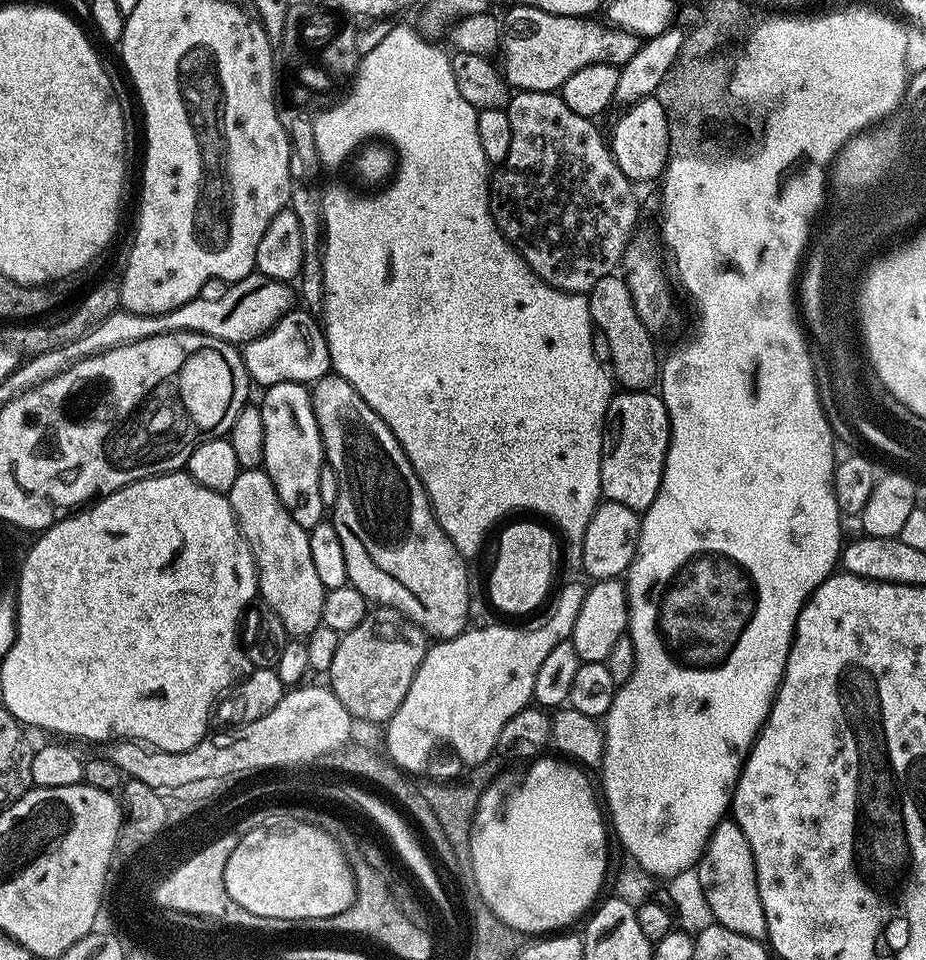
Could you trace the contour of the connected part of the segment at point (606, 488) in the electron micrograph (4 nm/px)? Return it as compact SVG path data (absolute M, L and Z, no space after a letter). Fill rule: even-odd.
M617 391L604 419L604 445L600 463L601 497L643 514L654 502L664 477L669 435L668 407L655 391Z

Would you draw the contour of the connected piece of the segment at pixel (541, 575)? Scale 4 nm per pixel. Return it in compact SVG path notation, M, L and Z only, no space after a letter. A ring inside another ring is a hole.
M524 519L528 520L520 520L517 524L505 523L499 529L501 532L500 541L496 544L496 561L492 564L492 573L486 576L486 596L497 613L500 611L509 612L512 616L524 616L534 611L544 599L547 601L553 591L552 575L556 572L553 529L535 519Z

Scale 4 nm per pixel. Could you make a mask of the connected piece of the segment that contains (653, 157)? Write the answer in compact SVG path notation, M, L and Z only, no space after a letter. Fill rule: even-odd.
M650 95L631 101L625 107L628 109L617 118L612 136L610 132L610 147L618 170L622 170L622 174L626 174L626 178L637 185L644 184L647 180L659 181L667 168L670 146L669 109L663 99L656 99L655 95Z

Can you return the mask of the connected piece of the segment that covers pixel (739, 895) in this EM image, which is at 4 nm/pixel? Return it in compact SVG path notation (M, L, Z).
M725 818L709 834L704 850L694 868L701 879L706 902L713 911L715 923L734 930L734 934L746 934L746 938L763 941L768 934L766 914L762 910L762 898L758 894L758 874L754 866L754 854L746 834L736 821Z

